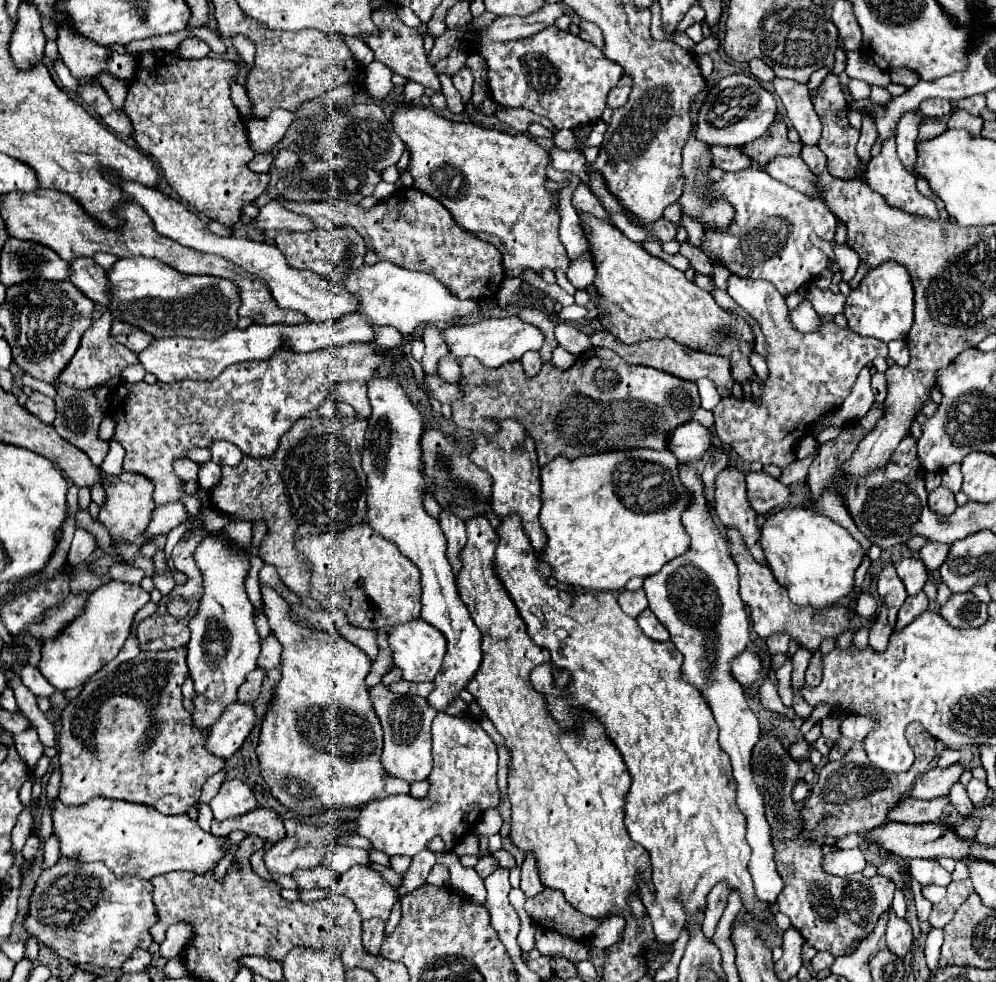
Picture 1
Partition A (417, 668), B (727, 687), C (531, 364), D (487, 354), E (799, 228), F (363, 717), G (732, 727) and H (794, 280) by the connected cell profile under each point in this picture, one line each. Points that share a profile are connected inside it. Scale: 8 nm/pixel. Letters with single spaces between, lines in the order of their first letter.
A
B G
C
D
E H
F

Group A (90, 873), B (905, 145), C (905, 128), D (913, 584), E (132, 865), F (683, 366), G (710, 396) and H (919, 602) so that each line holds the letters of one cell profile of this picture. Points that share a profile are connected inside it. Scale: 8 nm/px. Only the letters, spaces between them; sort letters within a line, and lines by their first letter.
A
B C
D
E
F
G
H

